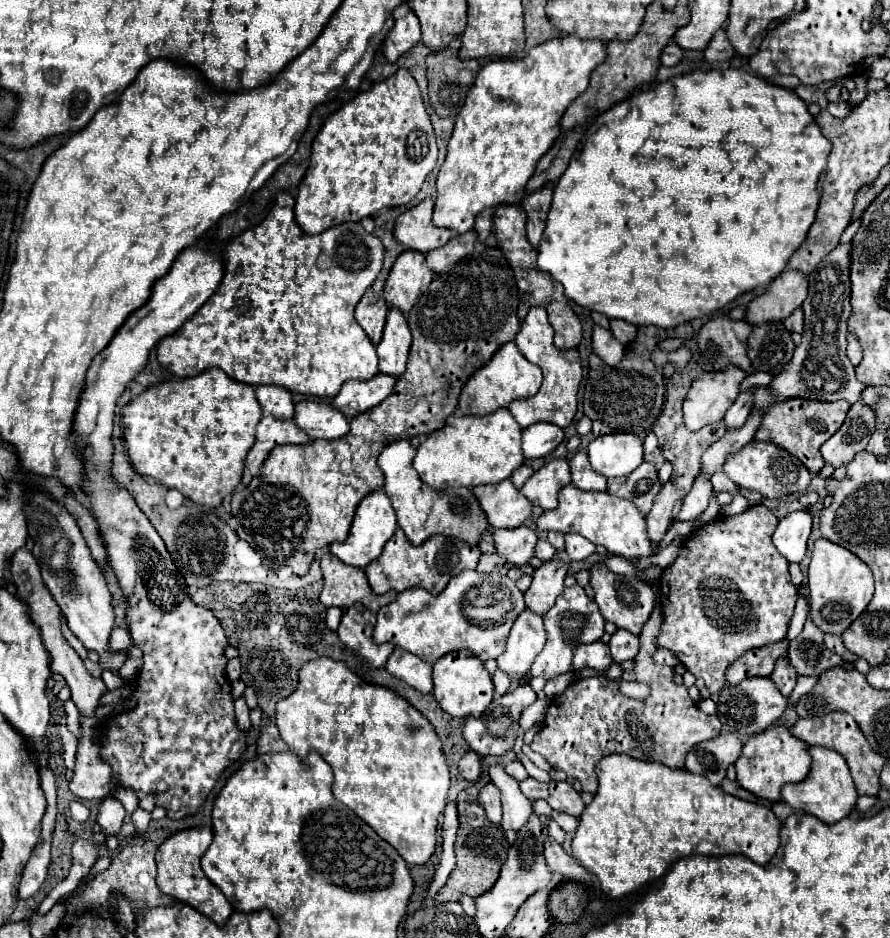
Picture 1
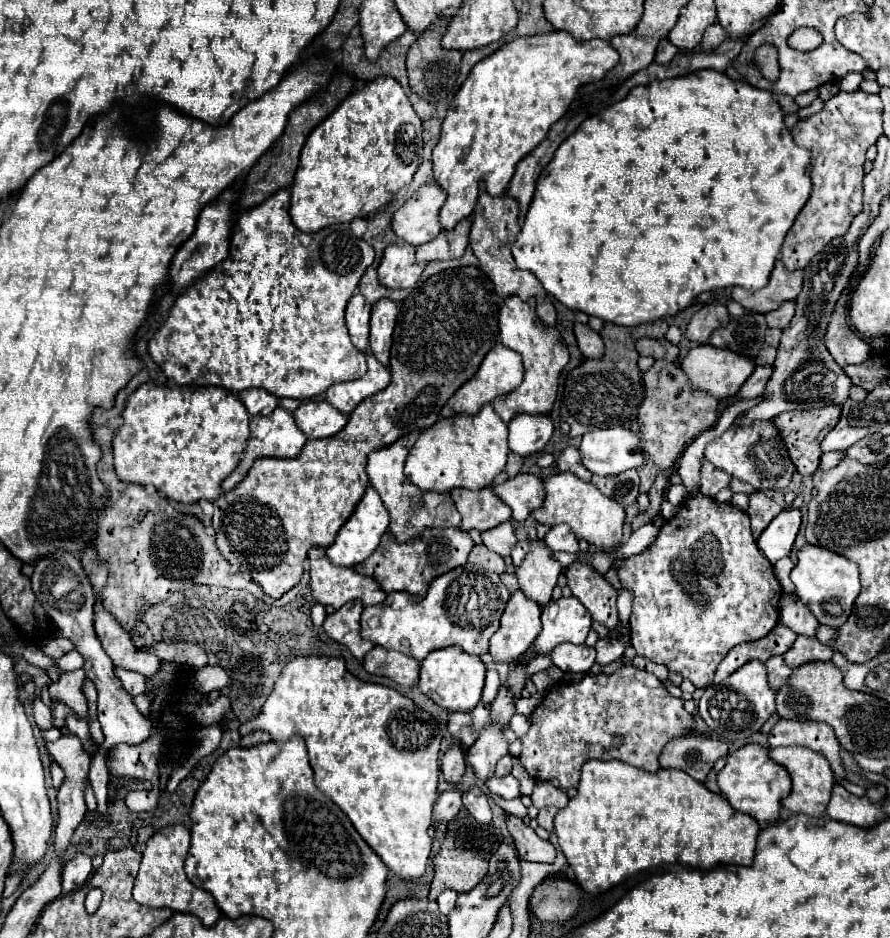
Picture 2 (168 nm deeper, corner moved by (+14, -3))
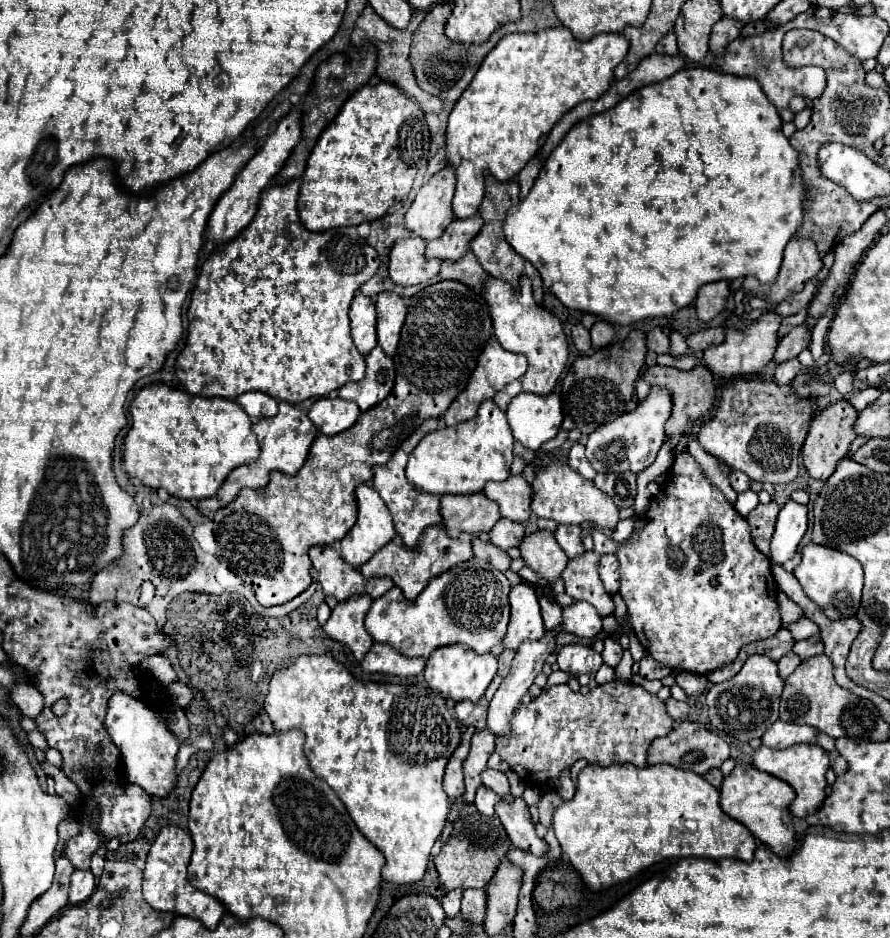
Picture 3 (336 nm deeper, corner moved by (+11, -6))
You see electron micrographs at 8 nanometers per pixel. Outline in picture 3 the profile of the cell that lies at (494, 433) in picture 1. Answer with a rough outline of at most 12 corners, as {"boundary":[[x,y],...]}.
{"boundary":[[507,416],[427,434],[407,480],[429,494],[475,494],[513,462]]}

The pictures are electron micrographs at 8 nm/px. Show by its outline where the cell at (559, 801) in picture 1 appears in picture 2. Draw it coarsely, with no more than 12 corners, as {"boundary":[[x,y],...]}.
{"boundary":[[538,781],[532,791],[532,803],[562,809],[568,803],[566,791],[550,781]]}

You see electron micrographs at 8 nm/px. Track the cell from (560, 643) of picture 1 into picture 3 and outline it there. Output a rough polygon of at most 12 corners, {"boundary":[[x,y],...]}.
{"boundary":[[589,602],[563,608],[563,628],[579,638],[601,632],[601,616]]}

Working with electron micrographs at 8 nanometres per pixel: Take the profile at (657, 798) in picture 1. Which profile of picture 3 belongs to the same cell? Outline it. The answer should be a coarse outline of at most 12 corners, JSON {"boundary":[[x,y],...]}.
{"boundary":[[587,764],[555,808],[591,890],[665,858],[749,862],[703,776]]}

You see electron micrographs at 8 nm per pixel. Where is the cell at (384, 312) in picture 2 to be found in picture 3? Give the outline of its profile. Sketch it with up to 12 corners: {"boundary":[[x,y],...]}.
{"boundary":[[381,292],[377,302],[377,340],[389,356],[407,316],[403,298]]}

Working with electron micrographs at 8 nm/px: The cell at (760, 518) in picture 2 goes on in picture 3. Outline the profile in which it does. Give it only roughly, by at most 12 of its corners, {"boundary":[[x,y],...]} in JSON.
{"boundary":[[759,504],[747,516],[753,542],[769,556],[779,506]]}

